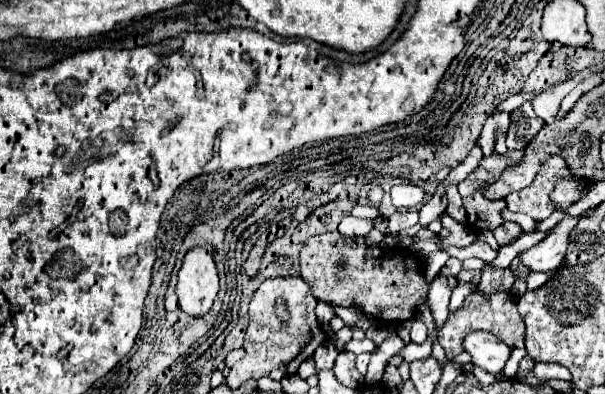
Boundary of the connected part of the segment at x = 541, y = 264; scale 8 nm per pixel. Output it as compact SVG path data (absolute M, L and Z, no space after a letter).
M564 218L560 220L552 232L546 236L546 240L542 240L538 246L530 248L528 252L522 252L518 256L518 260L532 272L552 272L556 270L566 254L568 248L568 232L570 228L574 228L574 224L578 222L578 218Z

